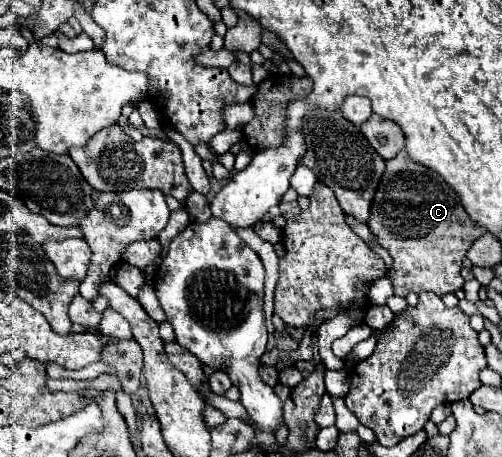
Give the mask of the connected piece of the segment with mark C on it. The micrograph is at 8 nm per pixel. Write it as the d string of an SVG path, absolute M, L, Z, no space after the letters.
M406 150L386 160L386 170L380 178L378 192L374 194L368 228L376 242L392 256L392 266L386 278L394 286L394 294L406 296L408 292L434 292L438 296L462 288L460 276L462 260L472 242L486 234L486 228L470 220L460 204L458 194L444 182L444 178L414 162Z

